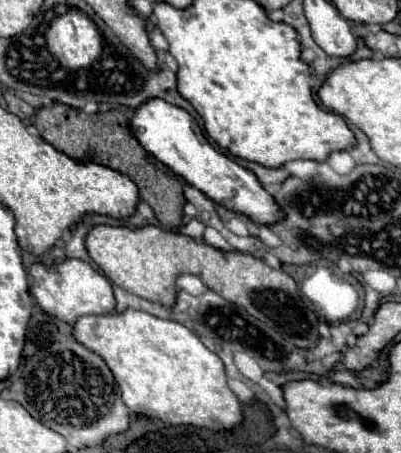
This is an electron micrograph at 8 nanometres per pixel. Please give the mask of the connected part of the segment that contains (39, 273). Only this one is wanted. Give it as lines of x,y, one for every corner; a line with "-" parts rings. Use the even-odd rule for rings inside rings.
69,258
61,264
59,272
49,272
41,264
33,264
31,270
31,292
37,300
37,304
51,316
57,316
59,320
67,324
75,324
77,318
87,314
111,314
115,312
115,296
111,290
111,282
97,270
93,270
87,262

